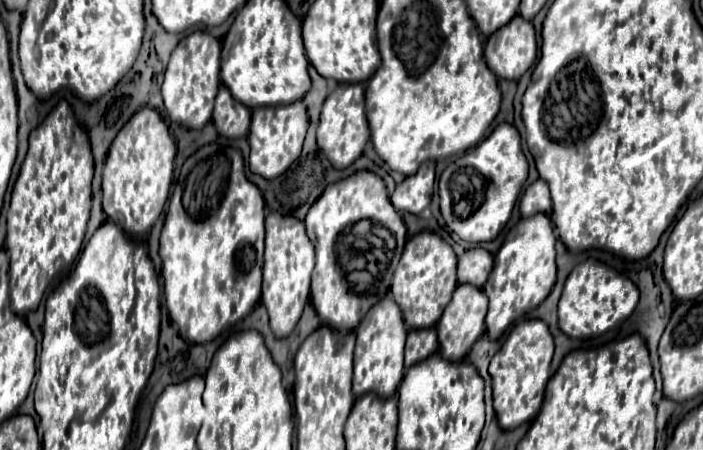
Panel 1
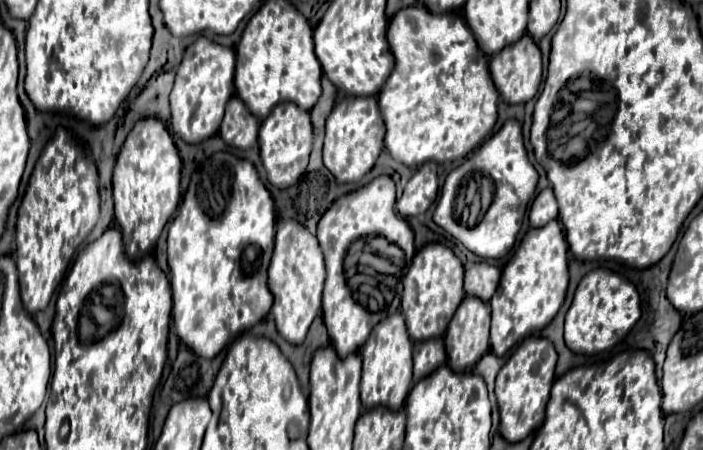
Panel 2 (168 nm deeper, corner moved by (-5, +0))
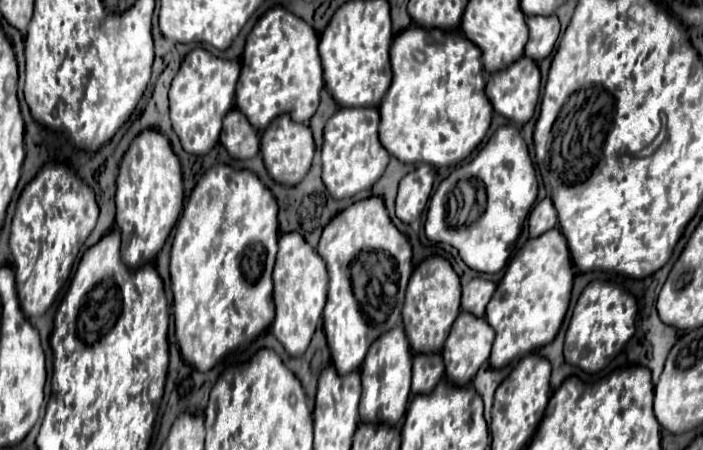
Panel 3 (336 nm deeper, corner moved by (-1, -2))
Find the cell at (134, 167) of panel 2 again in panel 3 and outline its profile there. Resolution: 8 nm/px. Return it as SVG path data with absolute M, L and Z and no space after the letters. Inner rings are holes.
M144 130L136 136L120 162L116 186L116 224L122 230L122 260L132 268L140 268L140 264L152 262L162 250L184 208L182 170L166 136L156 130Z

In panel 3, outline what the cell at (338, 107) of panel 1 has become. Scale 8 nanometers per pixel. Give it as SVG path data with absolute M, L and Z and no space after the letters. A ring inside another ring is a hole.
M340 108L324 128L322 146L322 182L334 200L352 198L372 188L384 174L390 154L378 140L380 114L376 108Z

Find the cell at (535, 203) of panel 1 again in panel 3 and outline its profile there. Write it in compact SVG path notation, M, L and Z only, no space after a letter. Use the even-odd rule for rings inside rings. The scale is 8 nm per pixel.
M544 198L542 202L538 202L528 218L530 224L530 238L540 236L542 232L548 232L550 228L558 226L558 216L556 216L556 208L552 204L550 198Z

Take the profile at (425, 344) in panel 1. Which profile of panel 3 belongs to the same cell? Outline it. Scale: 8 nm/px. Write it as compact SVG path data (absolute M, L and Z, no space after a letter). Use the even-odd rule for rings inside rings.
M416 354L412 368L412 394L426 394L436 388L444 376L444 362L440 354Z

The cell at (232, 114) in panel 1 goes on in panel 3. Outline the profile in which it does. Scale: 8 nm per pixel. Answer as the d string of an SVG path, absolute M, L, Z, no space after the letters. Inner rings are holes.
M232 110L224 118L224 128L220 142L226 146L232 158L248 160L254 158L260 150L260 134L250 126L246 116L240 110Z

